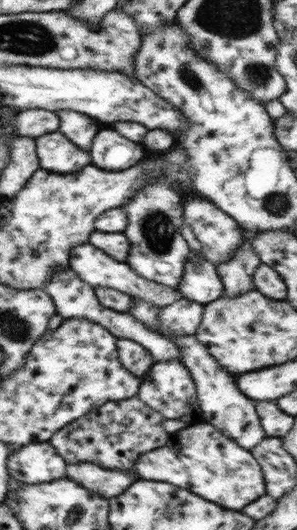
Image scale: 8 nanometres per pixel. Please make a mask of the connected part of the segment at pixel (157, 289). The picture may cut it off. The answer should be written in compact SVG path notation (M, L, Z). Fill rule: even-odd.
M81 243L80 245L77 245L71 251L70 259L70 268L90 287L110 287L122 293L126 293L131 297L143 299L148 302L148 304L152 303L156 308L164 308L168 305L172 305L172 303L183 297L179 288L171 288L167 285L144 279L144 277L138 275L126 261L116 261L113 257L104 253L101 249L94 247L91 243Z

